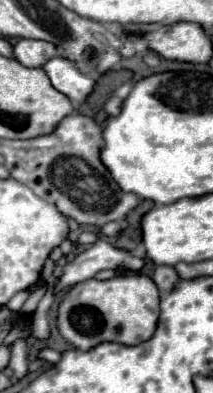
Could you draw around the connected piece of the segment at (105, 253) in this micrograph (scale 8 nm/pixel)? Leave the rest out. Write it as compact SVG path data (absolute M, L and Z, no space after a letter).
M99 238L91 248L77 254L69 264L65 264L61 276L55 282L55 292L63 290L65 286L75 286L79 282L85 282L93 278L99 270L107 268L127 268L133 272L139 272L145 266L145 256L135 256L123 248L117 248L115 244L109 244L109 240Z

